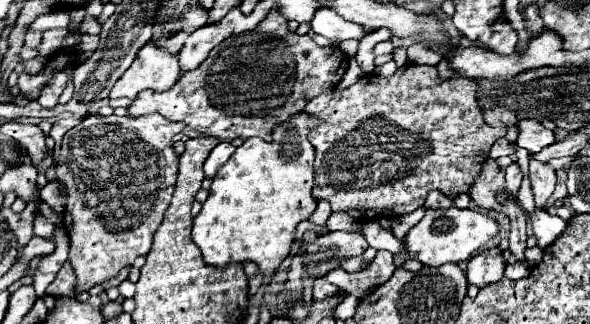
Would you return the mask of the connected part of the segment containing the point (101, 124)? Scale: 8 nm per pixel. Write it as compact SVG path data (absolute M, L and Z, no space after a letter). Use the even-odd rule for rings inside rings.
M90 114L86 116L78 126L74 126L72 130L68 130L64 134L64 140L62 140L62 148L60 148L60 158L58 158L58 164L56 164L56 180L62 182L66 186L66 192L68 192L68 202L66 202L66 210L64 210L64 228L70 236L70 262L72 262L72 268L74 268L74 274L76 274L76 286L74 286L74 294L82 294L82 292L88 292L92 286L96 284L102 284L104 280L108 278L114 278L120 268L132 264L138 256L146 256L150 246L152 246L152 238L154 238L154 232L156 228L160 226L162 218L164 218L164 212L170 204L170 198L172 198L172 190L174 190L174 184L176 184L176 174L178 174L178 156L174 154L174 148L172 148L172 136L182 132L184 130L184 122L170 122L166 118L162 118L160 114L148 114L148 116L98 116L98 114Z

